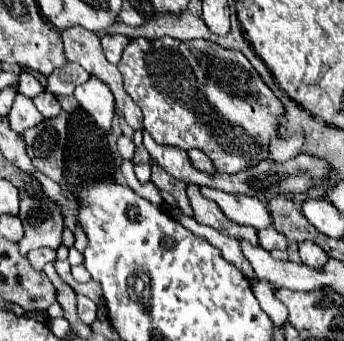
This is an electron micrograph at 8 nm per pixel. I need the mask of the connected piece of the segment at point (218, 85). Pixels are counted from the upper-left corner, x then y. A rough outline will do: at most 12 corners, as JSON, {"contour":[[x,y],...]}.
{"contour":[[135,38],[119,68],[157,144],[225,174],[283,104],[241,52]]}

